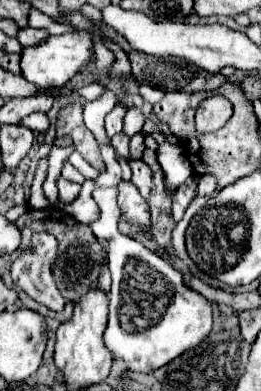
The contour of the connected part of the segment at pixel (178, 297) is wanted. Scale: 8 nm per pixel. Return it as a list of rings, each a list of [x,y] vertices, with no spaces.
[[[96,187],[92,197],[102,213],[90,229],[108,241],[108,269],[112,273],[112,291],[108,295],[110,317],[104,333],[106,347],[114,357],[124,359],[130,371],[150,373],[180,357],[180,353],[200,345],[200,341],[208,337],[212,329],[212,303],[200,293],[188,289],[182,281],[182,273],[142,241],[118,231],[120,209],[116,203],[116,187]]]

